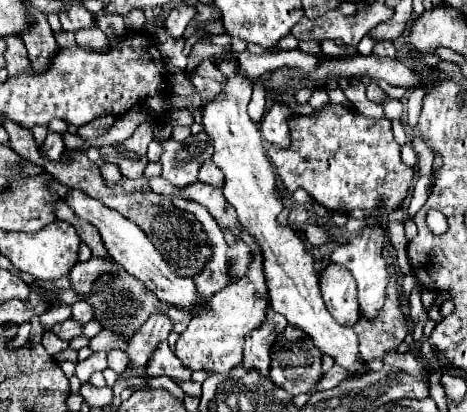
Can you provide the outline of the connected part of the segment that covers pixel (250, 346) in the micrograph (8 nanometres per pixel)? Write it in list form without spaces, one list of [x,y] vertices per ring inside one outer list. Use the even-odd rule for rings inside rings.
[[[270,309],[266,323],[250,331],[250,335],[246,335],[242,367],[256,367],[258,373],[268,377],[270,375],[270,351],[272,351],[274,339],[278,333],[286,329],[286,325],[288,321]]]

